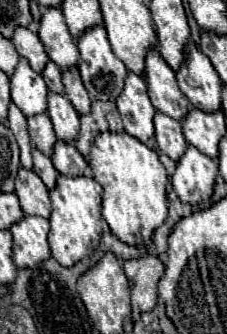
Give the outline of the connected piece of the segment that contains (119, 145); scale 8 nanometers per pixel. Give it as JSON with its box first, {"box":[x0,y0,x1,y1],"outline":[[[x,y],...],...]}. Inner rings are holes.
{"box":[91,132,167,242],"outline":[[[101,132],[91,148],[93,178],[103,186],[103,218],[111,232],[127,242],[147,240],[167,218],[167,172],[159,154],[127,132]]]}

